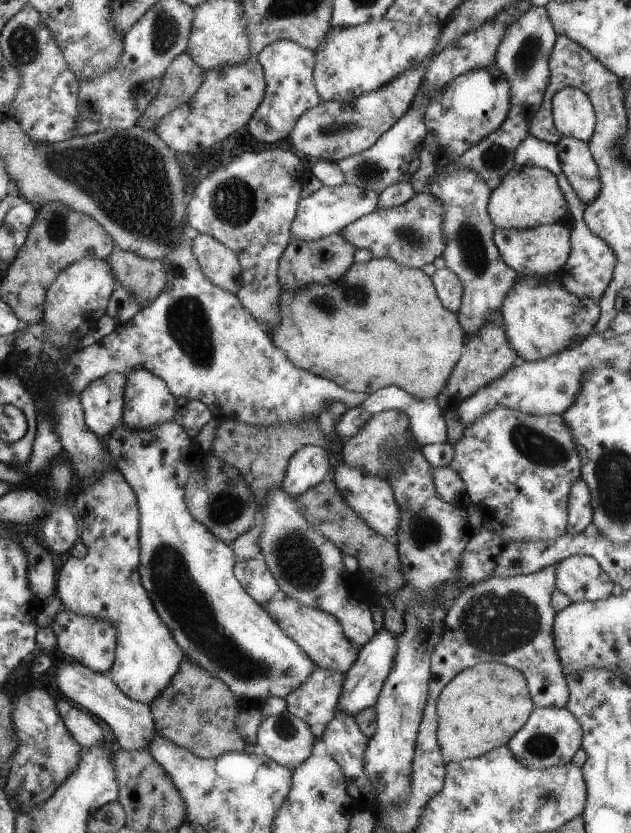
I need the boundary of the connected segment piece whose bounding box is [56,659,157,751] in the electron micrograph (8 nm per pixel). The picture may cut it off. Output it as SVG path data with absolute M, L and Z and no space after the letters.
M68 659L57 663L59 664L57 666L57 683L64 696L70 698L72 702L80 704L82 708L90 710L100 720L104 720L112 728L112 732L114 732L114 736L118 741L118 748L127 751L148 750L147 746L157 736L150 706L128 698L108 674L93 671L76 660Z

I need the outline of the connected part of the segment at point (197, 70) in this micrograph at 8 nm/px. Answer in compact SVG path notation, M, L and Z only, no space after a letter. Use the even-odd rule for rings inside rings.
M187 52L179 54L166 69L158 94L146 107L136 125L154 131L161 118L191 100L204 82L204 73L205 70Z

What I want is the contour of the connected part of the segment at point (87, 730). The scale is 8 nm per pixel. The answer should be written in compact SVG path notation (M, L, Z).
M68 700L56 702L59 716L62 717L68 732L76 739L81 748L89 749L104 741L104 732L94 722L90 714L82 712L78 706L72 706Z

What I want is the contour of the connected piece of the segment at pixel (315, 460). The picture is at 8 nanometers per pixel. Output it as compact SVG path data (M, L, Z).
M304 445L290 457L281 488L296 498L322 482L328 470L328 450L322 446Z

